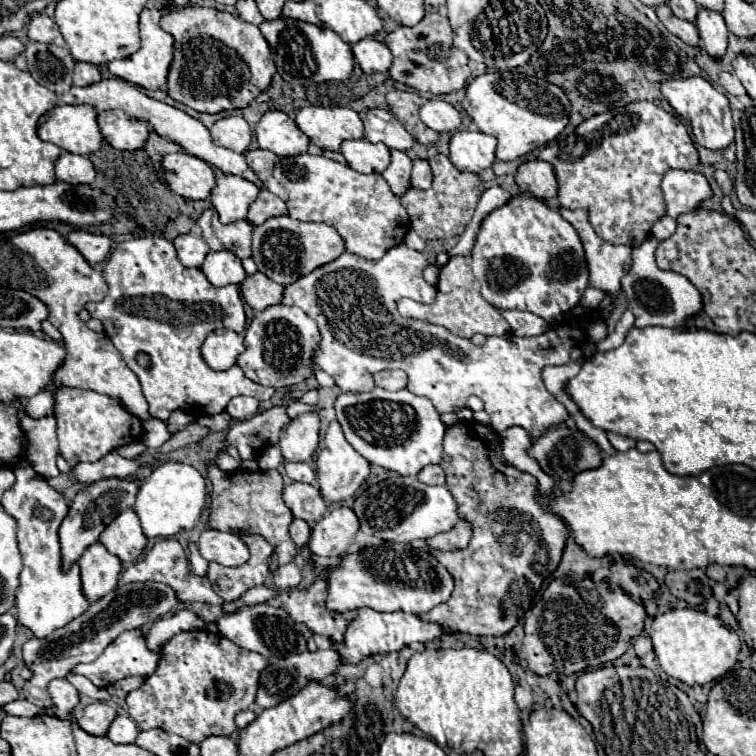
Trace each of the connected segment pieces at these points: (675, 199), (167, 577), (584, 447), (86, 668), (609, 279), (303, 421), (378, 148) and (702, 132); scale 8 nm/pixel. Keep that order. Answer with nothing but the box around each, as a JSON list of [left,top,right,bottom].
[[661,170,711,218],[119,538,223,606],[527,426,603,482],[73,629,159,688],[547,200,631,296],[281,412,319,462],[341,138,391,174],[661,78,733,150]]

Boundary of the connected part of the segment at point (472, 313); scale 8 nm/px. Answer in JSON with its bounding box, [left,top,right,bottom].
[397,256,509,338]

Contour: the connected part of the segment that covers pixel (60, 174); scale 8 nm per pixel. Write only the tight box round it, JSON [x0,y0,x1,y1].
[55,152,95,184]

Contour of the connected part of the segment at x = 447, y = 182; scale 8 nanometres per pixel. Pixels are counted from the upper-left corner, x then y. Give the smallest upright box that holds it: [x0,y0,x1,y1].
[401,154,481,240]

